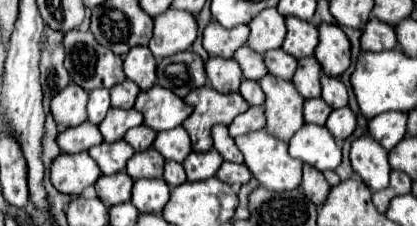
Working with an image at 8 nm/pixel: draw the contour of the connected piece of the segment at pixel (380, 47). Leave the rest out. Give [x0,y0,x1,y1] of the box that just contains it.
[361,18,397,52]

